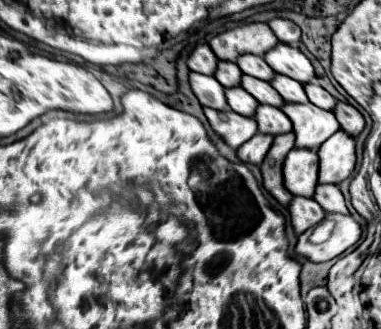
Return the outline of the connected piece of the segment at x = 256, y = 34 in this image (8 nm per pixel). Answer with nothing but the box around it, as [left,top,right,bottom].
[210,22,278,60]

